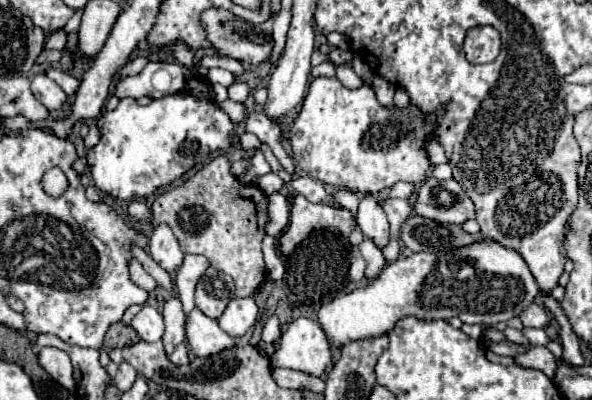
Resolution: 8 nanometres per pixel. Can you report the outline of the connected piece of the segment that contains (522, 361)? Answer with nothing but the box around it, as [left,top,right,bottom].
[515,347,559,379]

